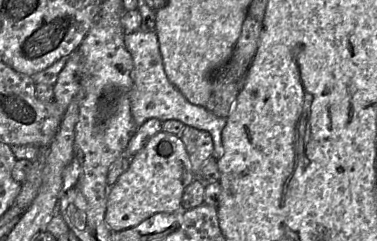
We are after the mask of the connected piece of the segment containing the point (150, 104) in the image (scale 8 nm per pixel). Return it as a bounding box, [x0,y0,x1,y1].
[125,30,226,160]

